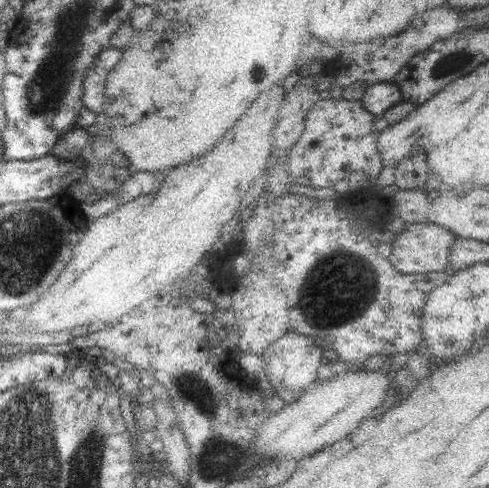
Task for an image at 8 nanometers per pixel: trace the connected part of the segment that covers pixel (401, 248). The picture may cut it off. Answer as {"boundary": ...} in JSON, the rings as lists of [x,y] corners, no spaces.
{"boundary":[[[411,224],[407,229],[400,231],[393,238],[393,251],[391,251],[392,268],[403,275],[425,275],[426,273],[443,271],[447,267],[448,253],[451,241],[455,235],[449,230],[436,224]]]}

